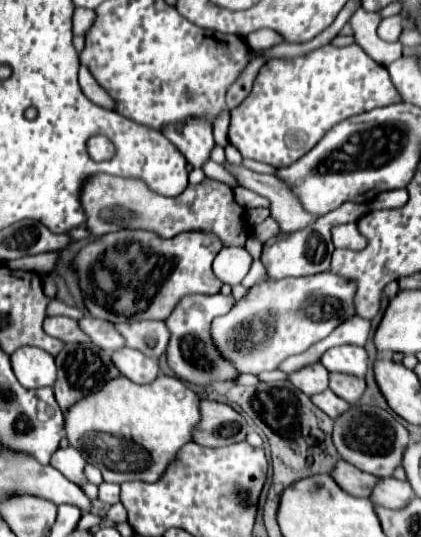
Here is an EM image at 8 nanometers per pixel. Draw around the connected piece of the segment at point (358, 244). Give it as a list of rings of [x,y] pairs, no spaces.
[[[338,224],[332,228],[331,235],[336,248],[362,250],[366,246],[366,238],[360,234],[356,224]]]

